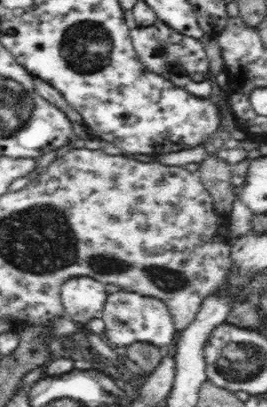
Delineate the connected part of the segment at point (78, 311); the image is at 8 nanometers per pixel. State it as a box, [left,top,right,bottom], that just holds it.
[60,276,107,325]

